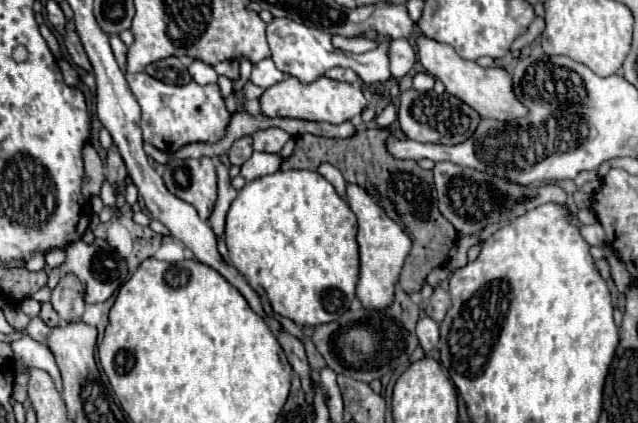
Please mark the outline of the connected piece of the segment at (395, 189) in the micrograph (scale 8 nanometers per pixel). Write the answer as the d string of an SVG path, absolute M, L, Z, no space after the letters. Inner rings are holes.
M371 127L365 131L357 131L355 135L347 139L327 139L317 135L303 135L295 141L295 149L291 157L283 161L283 171L287 169L309 169L317 171L321 163L335 165L347 183L357 183L359 187L367 189L373 199L383 207L383 211L389 217L401 219L407 233L415 239L411 253L405 261L405 267L401 271L399 283L401 287L411 295L421 289L423 279L429 275L431 269L445 263L449 249L453 247L457 239L455 227L439 213L437 207L437 193L433 185L433 173L421 169L415 161L395 161L391 153L387 153L387 137L391 137L391 131L381 127Z

